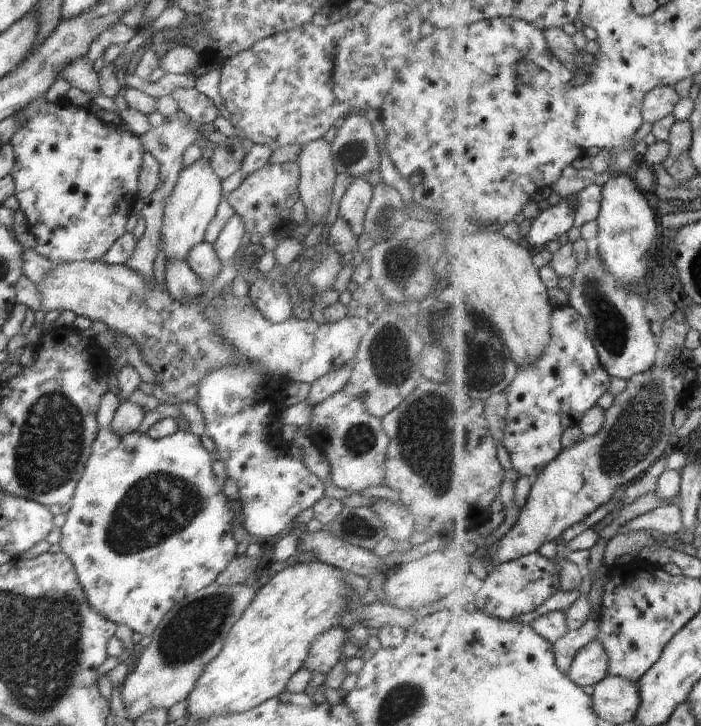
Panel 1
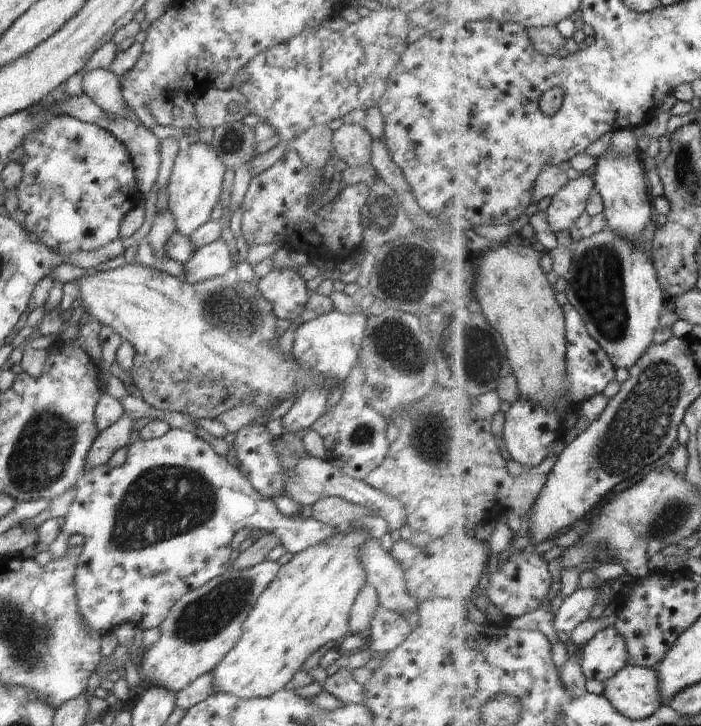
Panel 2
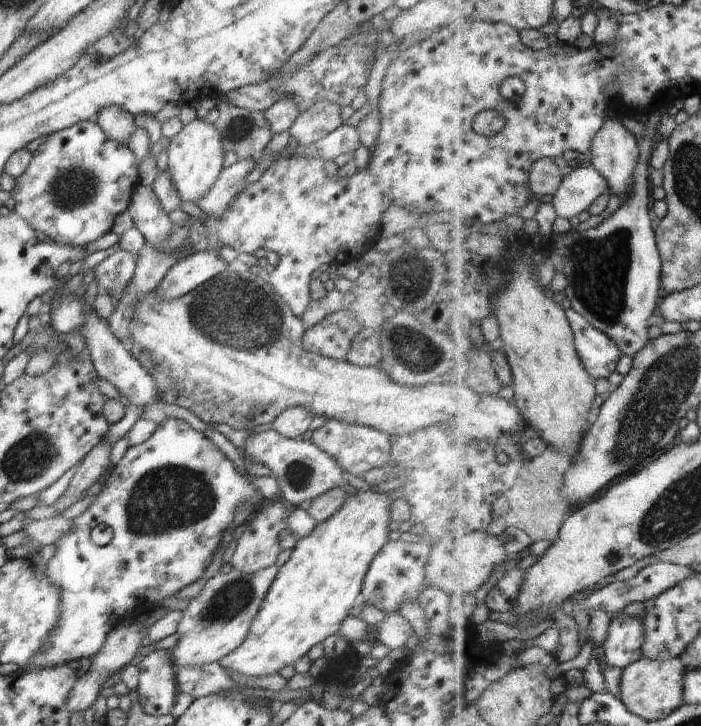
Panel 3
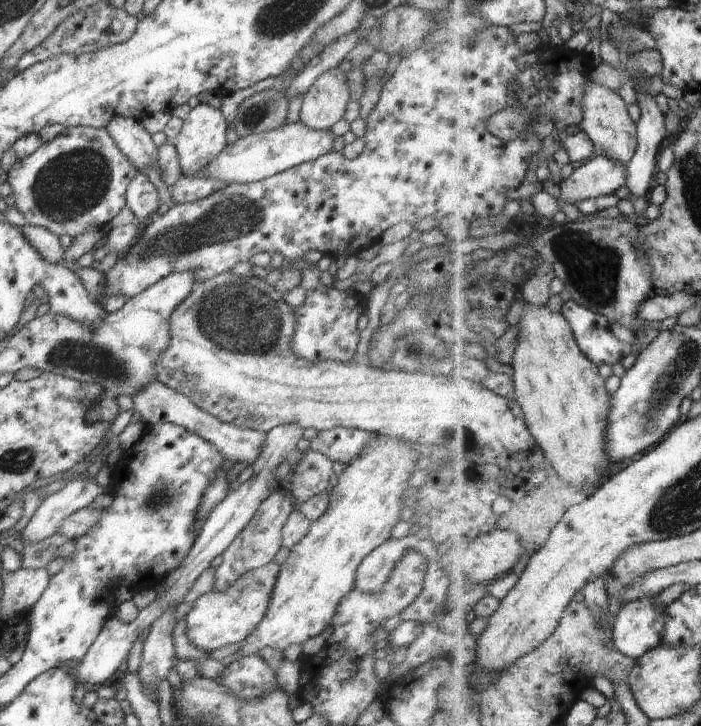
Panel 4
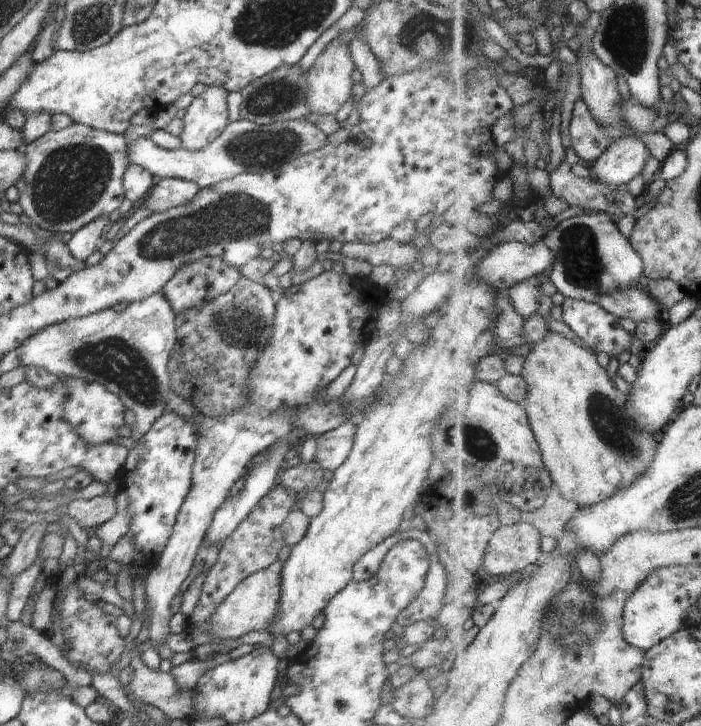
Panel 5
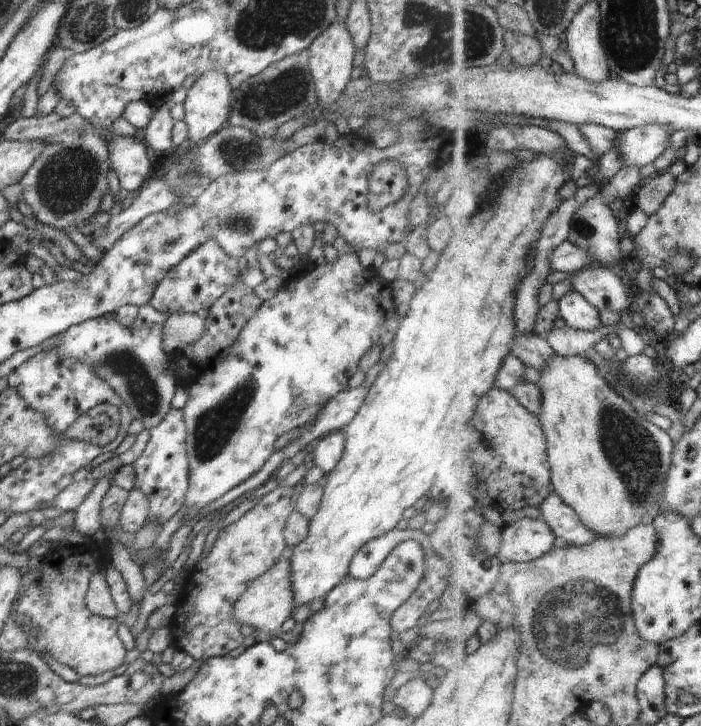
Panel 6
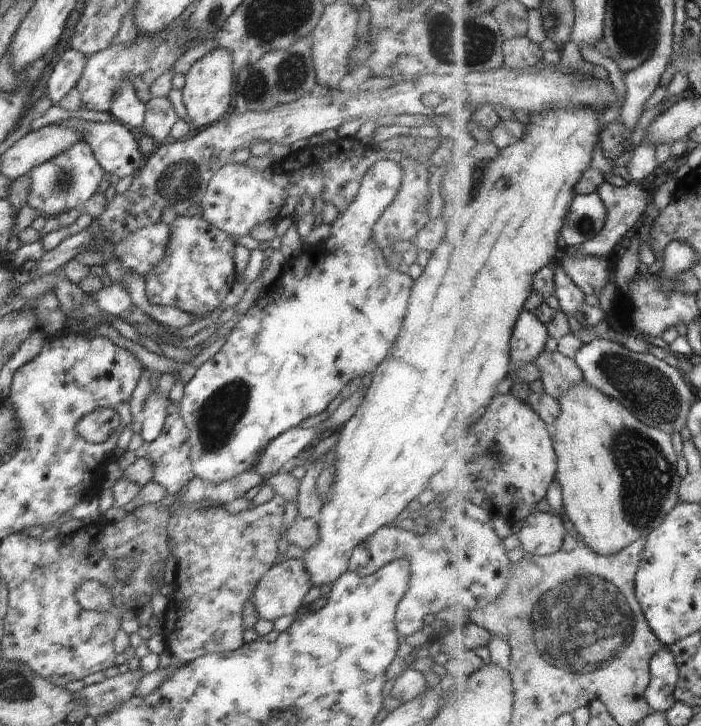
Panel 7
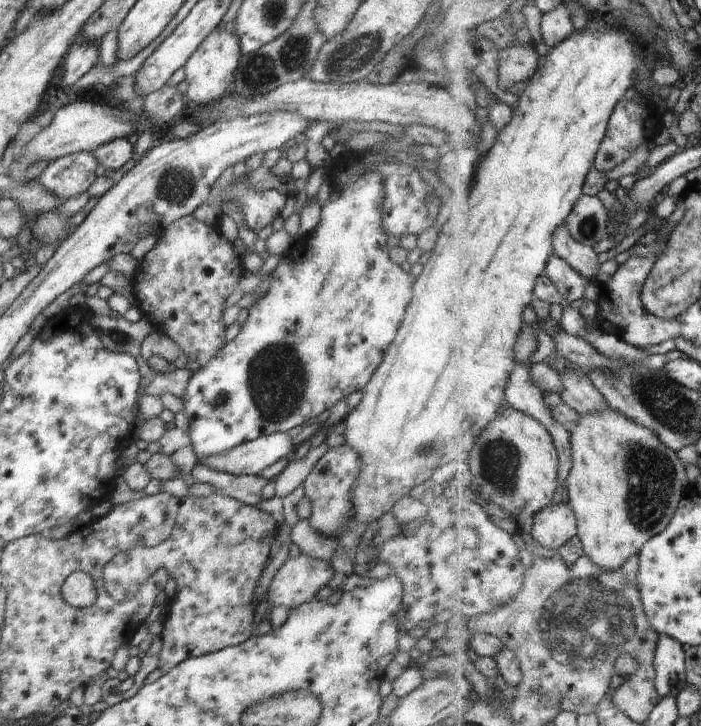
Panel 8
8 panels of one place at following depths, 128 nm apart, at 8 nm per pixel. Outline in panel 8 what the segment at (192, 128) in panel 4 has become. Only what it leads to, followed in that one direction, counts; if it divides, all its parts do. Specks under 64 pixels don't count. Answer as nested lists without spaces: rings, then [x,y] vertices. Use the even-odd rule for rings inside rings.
[[[231,25],[229,27],[223,32],[220,32],[219,26],[213,29],[213,32],[204,38],[204,42],[197,47],[196,52],[185,63],[185,81],[188,83],[188,92],[184,96],[186,104],[194,104],[198,108],[204,107],[232,92],[235,73],[242,55],[239,39],[233,34]]]

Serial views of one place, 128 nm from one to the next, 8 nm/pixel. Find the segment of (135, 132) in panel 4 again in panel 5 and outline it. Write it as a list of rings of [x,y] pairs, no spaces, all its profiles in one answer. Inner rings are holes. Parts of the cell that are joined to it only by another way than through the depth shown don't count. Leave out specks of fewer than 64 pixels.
[[[305,118],[277,122],[264,127],[240,119],[230,121],[214,142],[199,150],[183,147],[178,150],[165,150],[144,136],[127,140],[127,149],[130,163],[142,166],[156,180],[183,179],[195,183],[200,189],[206,189],[247,173],[265,174],[302,154],[319,150],[327,143],[327,135]]]

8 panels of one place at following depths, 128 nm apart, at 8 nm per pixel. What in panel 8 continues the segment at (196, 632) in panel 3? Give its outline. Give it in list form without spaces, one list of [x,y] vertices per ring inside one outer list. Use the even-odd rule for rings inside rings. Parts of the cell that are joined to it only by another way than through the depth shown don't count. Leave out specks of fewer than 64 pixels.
[[[307,555],[288,558],[270,582],[268,605],[297,608],[314,598],[322,586],[328,585],[333,573],[326,561]]]

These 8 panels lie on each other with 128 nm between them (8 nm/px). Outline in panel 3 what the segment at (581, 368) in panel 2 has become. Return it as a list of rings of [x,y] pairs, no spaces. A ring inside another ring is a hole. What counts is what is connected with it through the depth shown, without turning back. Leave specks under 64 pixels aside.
[[[573,307],[567,313],[575,330],[577,348],[584,366],[596,382],[602,378],[610,378],[618,370],[618,362],[624,358],[624,350],[620,348],[616,338],[612,338],[604,330],[598,330]]]

